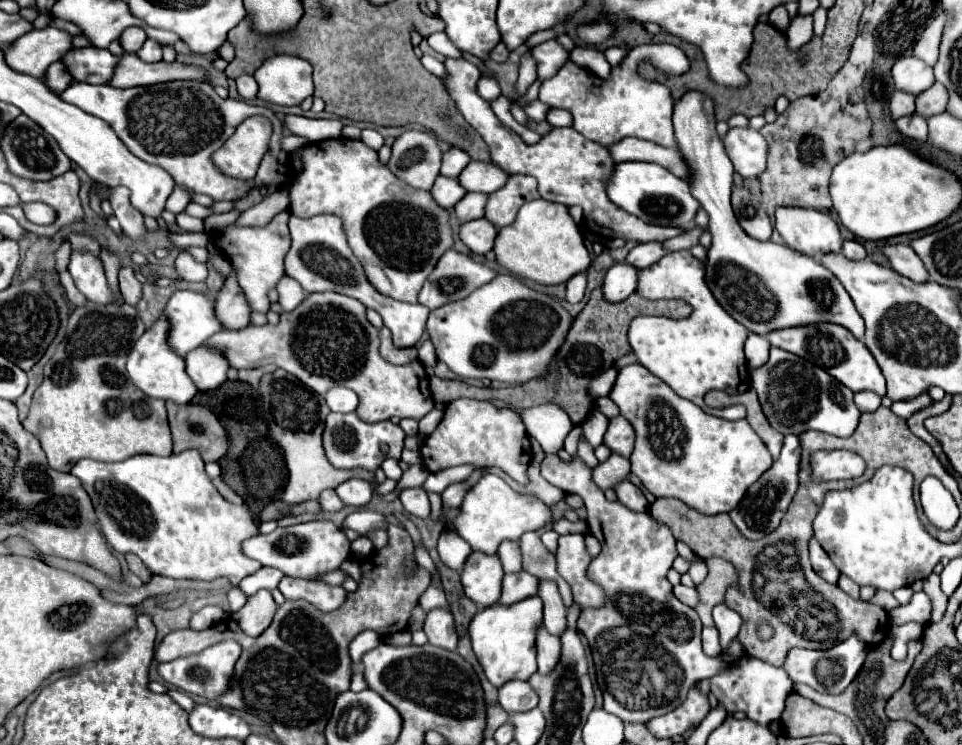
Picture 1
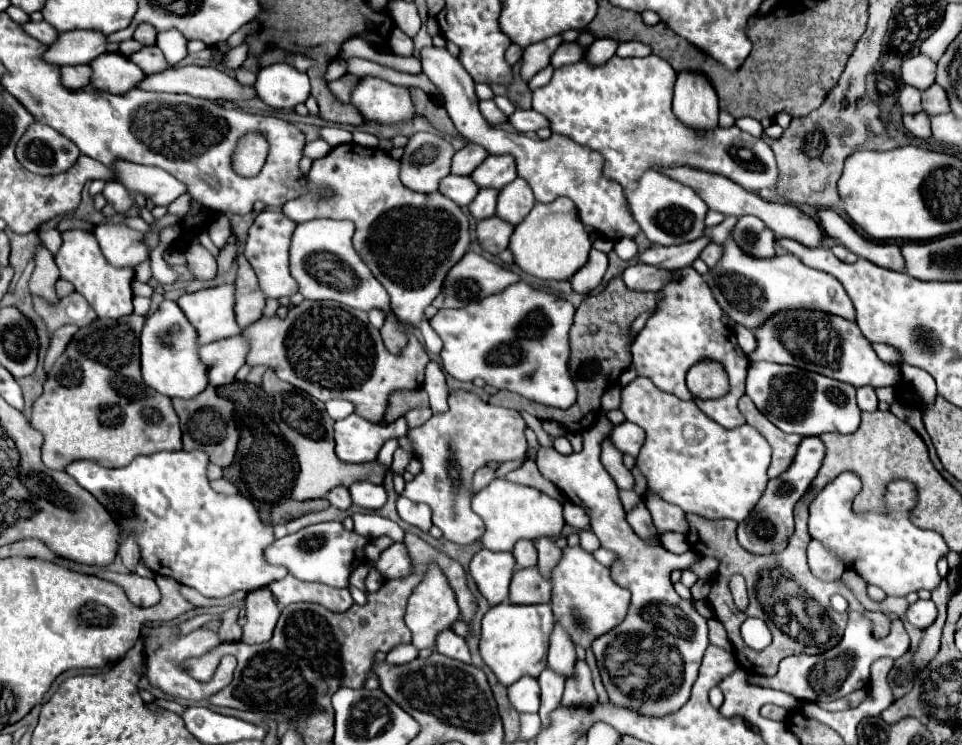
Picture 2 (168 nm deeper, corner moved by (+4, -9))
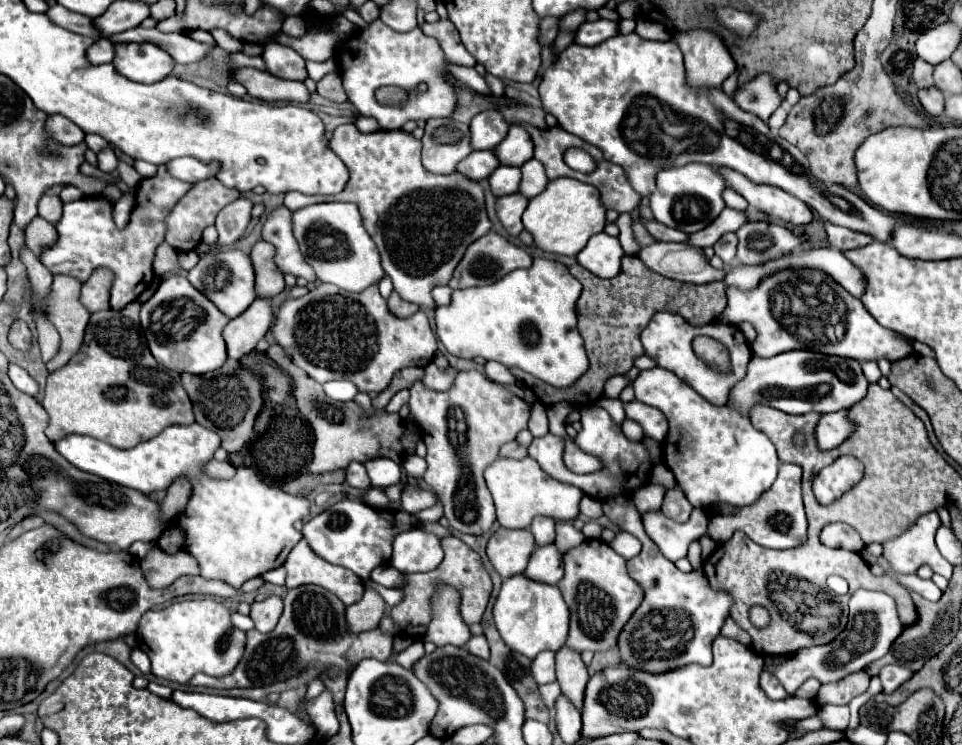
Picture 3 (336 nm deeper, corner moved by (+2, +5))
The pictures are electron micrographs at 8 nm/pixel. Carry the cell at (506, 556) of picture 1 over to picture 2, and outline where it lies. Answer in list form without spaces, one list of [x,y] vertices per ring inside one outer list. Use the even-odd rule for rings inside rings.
[[[521,539],[515,545],[513,555],[517,559],[517,567],[533,567],[533,565],[537,565],[537,549],[535,549],[535,543],[531,539]]]

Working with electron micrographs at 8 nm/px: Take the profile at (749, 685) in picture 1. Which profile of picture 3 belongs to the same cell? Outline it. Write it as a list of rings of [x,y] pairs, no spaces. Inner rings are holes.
[[[762,672],[759,682],[761,688],[765,691],[765,695],[769,695],[771,699],[785,699],[787,697],[784,687],[775,677],[769,675],[769,673]]]

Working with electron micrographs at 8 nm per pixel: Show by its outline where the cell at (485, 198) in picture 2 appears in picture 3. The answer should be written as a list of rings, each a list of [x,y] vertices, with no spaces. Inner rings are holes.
[[[499,165],[499,167],[491,173],[491,177],[489,177],[489,187],[491,187],[491,193],[493,193],[495,197],[503,197],[503,195],[517,193],[519,181],[521,181],[521,171],[519,171],[519,167]]]

